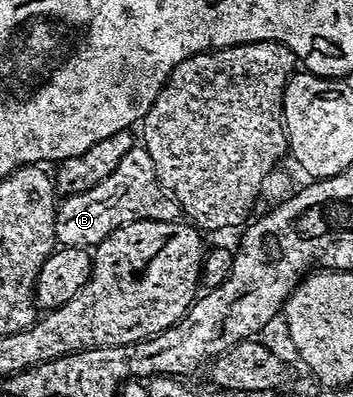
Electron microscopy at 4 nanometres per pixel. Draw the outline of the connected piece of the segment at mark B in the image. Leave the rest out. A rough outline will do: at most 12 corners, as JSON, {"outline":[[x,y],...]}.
{"outline":[[145,147],[65,198],[54,240],[97,247],[133,221],[179,220]]}

